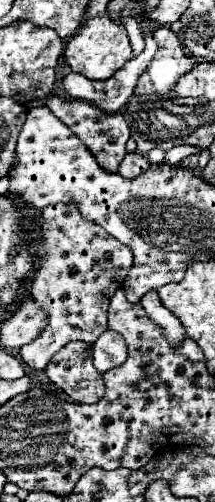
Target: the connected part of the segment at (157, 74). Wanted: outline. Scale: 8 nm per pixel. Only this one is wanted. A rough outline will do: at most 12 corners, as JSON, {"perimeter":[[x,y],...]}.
{"perimeter":[[158,28],[158,50],[138,78],[136,94],[170,94],[196,66],[182,38]]}

